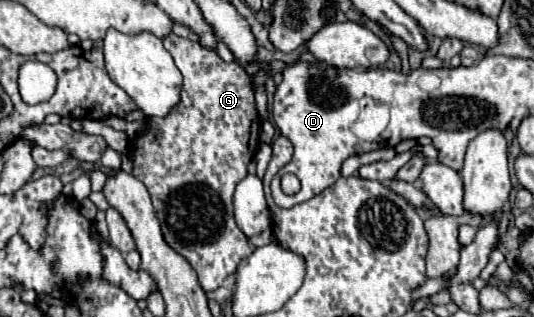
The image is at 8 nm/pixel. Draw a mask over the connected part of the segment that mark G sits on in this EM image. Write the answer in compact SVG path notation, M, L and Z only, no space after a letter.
M173 33L163 39L163 45L183 73L181 103L167 117L151 117L147 123L149 129L135 137L131 149L135 163L133 177L147 187L165 241L191 263L199 285L205 291L215 291L251 251L247 237L233 219L233 191L247 177L247 165L259 147L261 117L255 109L251 77L237 61L227 63L215 51Z

